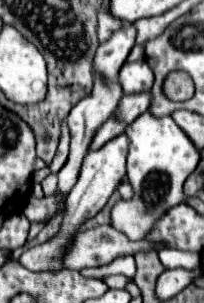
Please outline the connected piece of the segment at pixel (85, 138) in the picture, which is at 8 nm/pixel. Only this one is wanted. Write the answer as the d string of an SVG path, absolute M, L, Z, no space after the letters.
M96 75L96 77L94 77L92 91L90 91L86 97L82 97L82 99L72 107L72 111L68 113L70 155L68 155L66 165L58 171L58 191L56 191L56 195L58 195L58 193L60 193L60 195L66 195L66 193L74 187L74 183L76 183L76 179L78 179L78 173L80 173L82 159L84 159L84 155L88 153L88 143L92 141L92 131L96 131L96 127L100 127L100 125L116 111L116 107L118 107L118 103L120 103L122 97L124 97L124 93L122 93L122 87L120 87L120 83L118 83L116 79L104 79L104 77Z

